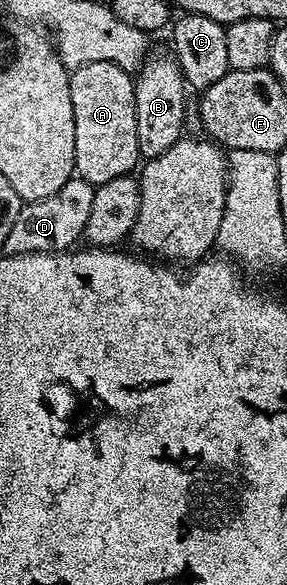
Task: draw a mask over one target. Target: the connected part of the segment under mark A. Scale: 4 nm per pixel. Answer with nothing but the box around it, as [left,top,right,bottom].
[71,61,139,187]

